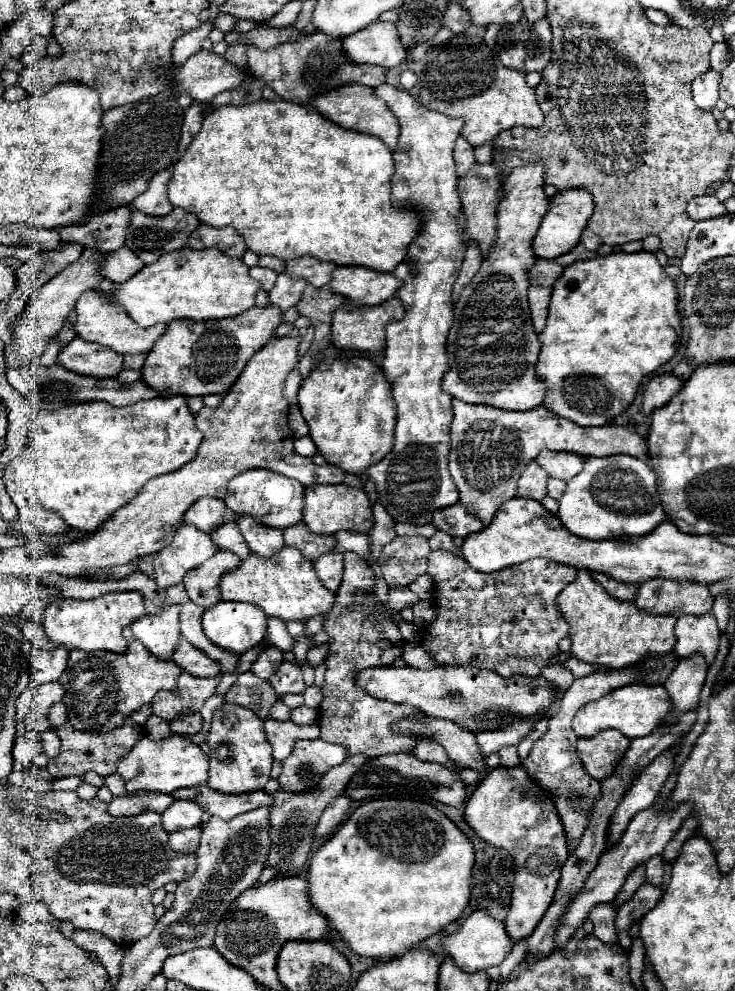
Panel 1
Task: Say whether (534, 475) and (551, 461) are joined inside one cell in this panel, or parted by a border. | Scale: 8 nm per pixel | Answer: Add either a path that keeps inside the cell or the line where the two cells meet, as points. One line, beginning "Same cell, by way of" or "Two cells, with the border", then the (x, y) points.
Two cells, with the border (534, 461), (536, 462), (536, 464), (538, 464), (538, 466), (540, 466), (540, 468), (543, 468), (547, 472), (548, 478)

